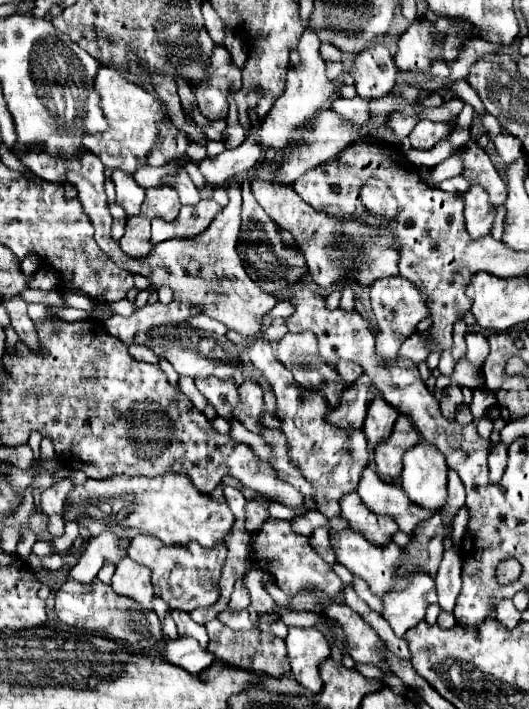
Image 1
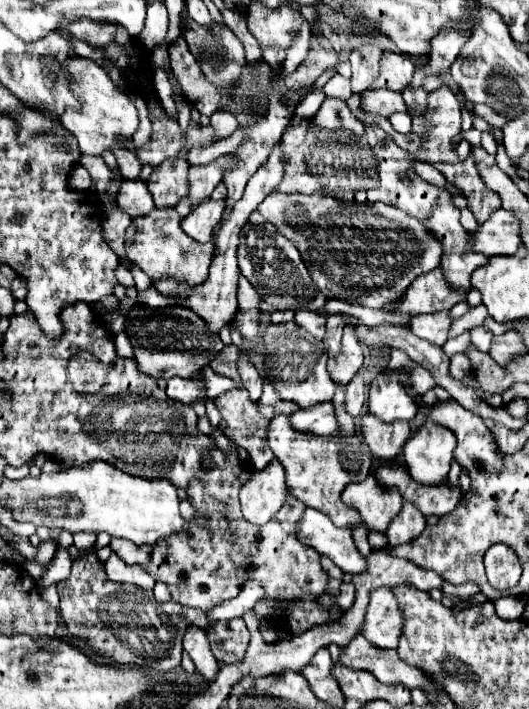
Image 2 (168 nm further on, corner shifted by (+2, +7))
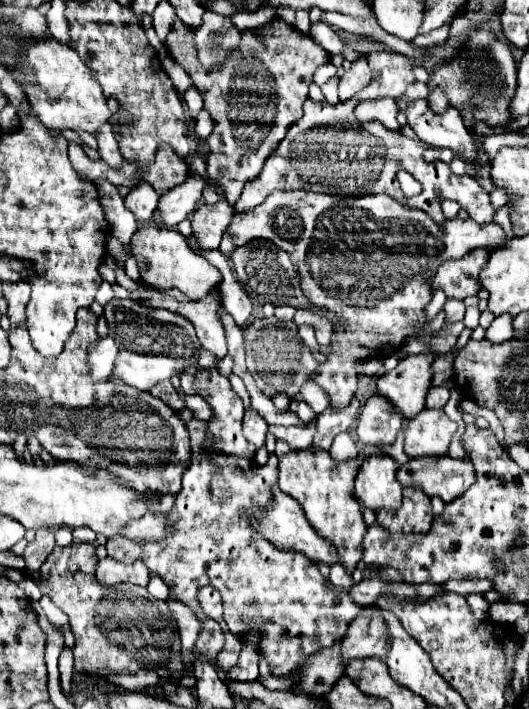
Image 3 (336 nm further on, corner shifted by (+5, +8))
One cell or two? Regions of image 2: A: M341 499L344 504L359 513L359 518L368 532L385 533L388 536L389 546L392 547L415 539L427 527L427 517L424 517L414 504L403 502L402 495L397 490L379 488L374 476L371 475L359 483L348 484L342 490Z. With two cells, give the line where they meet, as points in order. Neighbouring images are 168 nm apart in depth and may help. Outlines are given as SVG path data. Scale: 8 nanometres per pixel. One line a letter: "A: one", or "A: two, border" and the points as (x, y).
A: two, border (403, 502), (400, 510), (389, 523), (385, 532)

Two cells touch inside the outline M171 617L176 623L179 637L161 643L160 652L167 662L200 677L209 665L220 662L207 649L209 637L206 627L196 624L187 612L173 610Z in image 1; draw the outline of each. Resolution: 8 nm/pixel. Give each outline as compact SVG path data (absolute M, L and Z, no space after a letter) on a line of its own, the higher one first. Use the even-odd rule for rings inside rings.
M173 610L171 617L176 623L179 637L193 638L199 642L201 648L207 649L207 646L209 646L209 637L205 626L196 624L187 612Z
M193 638L167 639L161 643L160 652L167 659L167 662L184 668L193 676L200 677L209 665L220 662L217 656L213 655L213 652L201 648L199 642Z

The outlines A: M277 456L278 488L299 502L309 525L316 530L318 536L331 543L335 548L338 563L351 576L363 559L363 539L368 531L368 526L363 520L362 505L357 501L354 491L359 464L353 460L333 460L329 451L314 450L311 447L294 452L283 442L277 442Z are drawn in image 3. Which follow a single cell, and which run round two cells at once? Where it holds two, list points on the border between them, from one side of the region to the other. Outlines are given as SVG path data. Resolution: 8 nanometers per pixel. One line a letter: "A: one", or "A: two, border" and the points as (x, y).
A: one

